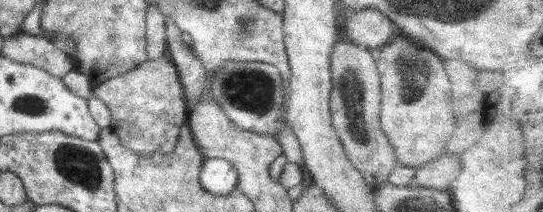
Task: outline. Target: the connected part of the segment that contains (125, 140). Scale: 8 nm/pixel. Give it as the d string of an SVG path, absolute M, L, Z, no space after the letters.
M166 56L154 61L146 60L122 75L112 76L104 83L97 84L92 95L108 106L111 113L110 129L119 137L124 147L135 151L136 154L157 154L159 151L172 153L173 147L178 143L180 128L189 117L178 70Z

